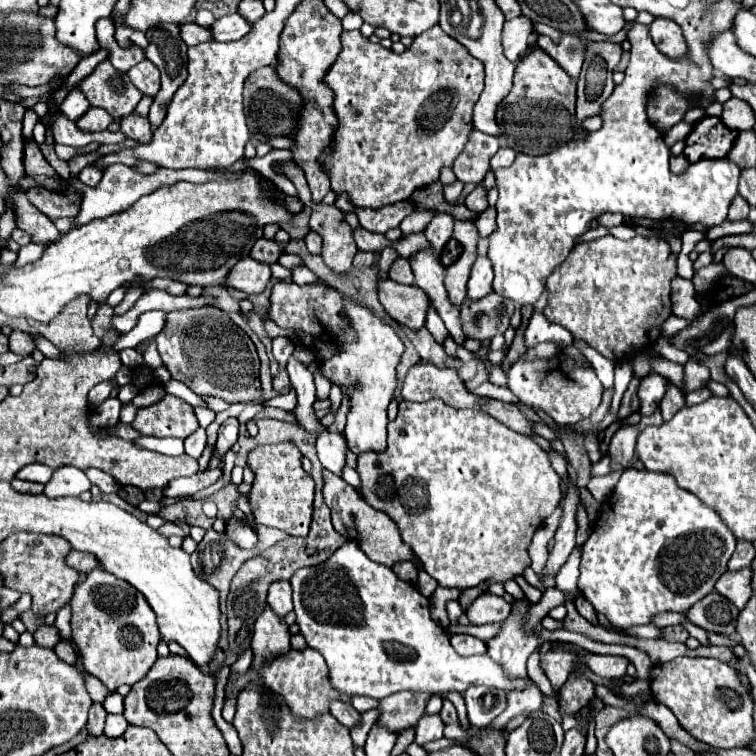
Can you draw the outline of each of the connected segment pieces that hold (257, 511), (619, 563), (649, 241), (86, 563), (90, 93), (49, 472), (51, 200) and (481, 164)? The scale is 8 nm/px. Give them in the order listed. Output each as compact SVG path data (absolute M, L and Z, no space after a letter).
M289 444L257 446L247 456L247 466L253 470L255 480L247 494L253 518L257 524L279 528L291 536L307 536L313 512L313 478L301 468L301 452Z
M627 468L619 482L615 484L611 496L603 502L601 506L601 516L595 520L593 524L593 532L587 538L587 542L583 544L583 554L581 554L581 576L579 576L579 590L581 594L593 604L597 614L605 614L615 626L619 626L621 630L627 630L629 626L637 626L637 624L649 624L649 618L653 614L659 612L687 612L697 600L701 600L703 596L707 596L713 588L715 582L719 580L719 576L727 570L727 562L731 558L735 550L735 538L731 538L731 532L727 532L727 526L723 526L723 520L719 518L719 514L715 514L715 510L711 510L709 506L703 506L703 502L699 502L699 498L695 498L695 494L689 494L687 490L681 490L673 478L669 478L667 474L657 474L657 472L649 472L649 470L635 470L635 468Z
M603 236L599 240L591 240L591 242L579 242L575 244L575 248L571 250L571 254L567 256L567 260L563 264L559 264L553 274L547 278L547 306L543 310L543 316L549 320L549 322L555 322L555 324L561 324L565 326L569 332L573 332L575 338L583 338L587 340L595 350L599 350L605 358L609 360L625 360L627 354L633 350L639 350L639 348L649 348L655 344L655 340L659 338L661 334L661 324L671 316L671 298L669 298L669 282L671 278L675 276L675 258L671 256L671 250L667 246L665 240L661 238L643 238L643 236L635 236L633 240L629 242L623 242L623 240L617 240L613 236Z
M71 550L65 558L65 564L75 568L77 572L91 572L93 568L97 568L97 562L95 562L95 556L91 554L79 554L77 550Z
M109 60L101 62L87 78L83 78L79 90L87 96L91 106L107 110L113 118L131 114L143 96L131 84L129 76L115 70Z
M29 464L25 468L21 468L17 472L17 478L21 480L31 480L31 482L39 482L39 484L47 484L53 476L53 468L45 466L45 464Z
M35 186L35 188L29 188L25 194L27 194L27 200L43 214L47 214L51 220L59 216L73 218L79 212L79 194L75 194L71 186L67 192L61 192L61 194Z
M473 130L469 134L467 146L453 162L453 172L461 182L481 184L485 174L489 172L489 160L499 150L499 136L483 134Z

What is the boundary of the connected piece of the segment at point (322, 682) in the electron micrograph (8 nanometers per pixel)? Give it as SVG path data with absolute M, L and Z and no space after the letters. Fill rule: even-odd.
M311 648L305 650L291 650L287 656L275 658L269 666L265 666L261 672L247 672L245 676L239 678L237 690L243 690L253 676L261 676L265 680L265 686L269 686L273 692L283 696L283 700L291 706L293 714L299 718L315 718L321 712L327 712L327 702L331 698L339 698L335 690L331 690L331 684L327 682L327 664L325 658Z

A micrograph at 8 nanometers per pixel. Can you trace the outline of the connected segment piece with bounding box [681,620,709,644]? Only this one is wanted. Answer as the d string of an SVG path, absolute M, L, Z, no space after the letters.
M685 620L681 626L683 626L683 628L685 628L685 630L687 630L687 632L689 632L693 638L697 638L701 644L709 644L709 642L707 642L707 632L705 632L703 628L699 628L699 626L691 624L689 620Z

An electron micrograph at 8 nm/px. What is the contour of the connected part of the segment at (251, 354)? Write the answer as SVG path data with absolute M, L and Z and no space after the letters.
M203 306L193 310L179 310L167 314L165 328L155 336L157 350L171 378L187 384L199 396L215 396L229 404L233 402L261 402L261 382L259 382L259 356L251 338L219 308Z

